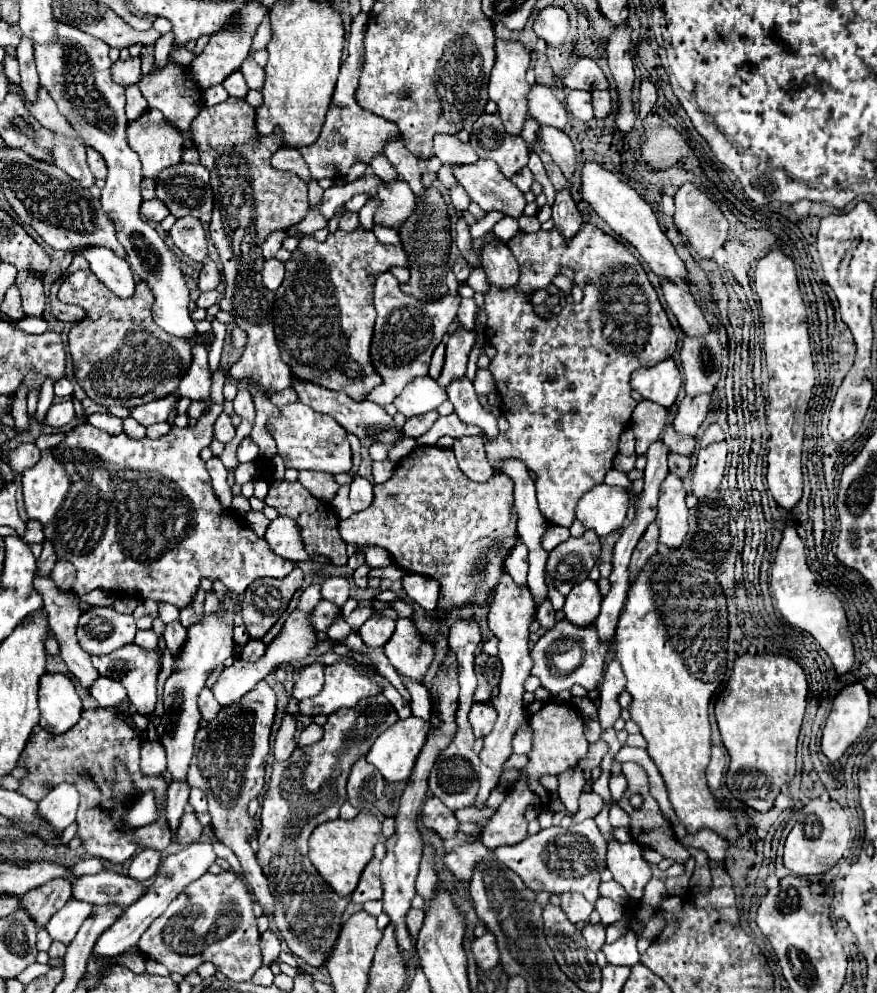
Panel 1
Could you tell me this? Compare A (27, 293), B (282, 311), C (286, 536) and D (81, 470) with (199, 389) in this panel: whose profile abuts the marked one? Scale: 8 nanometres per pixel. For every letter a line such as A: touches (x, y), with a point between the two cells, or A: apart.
A: apart
B: apart
C: apart
D: touches (208, 410)

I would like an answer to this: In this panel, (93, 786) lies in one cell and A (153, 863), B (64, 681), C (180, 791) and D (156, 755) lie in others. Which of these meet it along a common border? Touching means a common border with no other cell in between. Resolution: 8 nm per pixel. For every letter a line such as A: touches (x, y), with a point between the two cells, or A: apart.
A: touches (147, 848)
B: touches (65, 731)
C: touches (169, 827)
D: touches (139, 764)

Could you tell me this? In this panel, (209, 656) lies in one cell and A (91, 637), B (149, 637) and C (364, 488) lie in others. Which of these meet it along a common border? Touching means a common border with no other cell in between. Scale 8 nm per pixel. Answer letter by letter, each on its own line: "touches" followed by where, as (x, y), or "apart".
A: apart
B: apart
C: apart

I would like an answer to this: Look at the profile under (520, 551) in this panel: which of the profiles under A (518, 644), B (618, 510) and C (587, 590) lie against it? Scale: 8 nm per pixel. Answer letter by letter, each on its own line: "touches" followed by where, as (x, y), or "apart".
A: touches (514, 580)
B: apart
C: apart

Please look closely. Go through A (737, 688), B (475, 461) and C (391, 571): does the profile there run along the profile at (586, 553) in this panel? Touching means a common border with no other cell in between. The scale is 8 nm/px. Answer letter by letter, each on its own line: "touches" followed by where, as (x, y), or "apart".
A: apart
B: apart
C: apart

